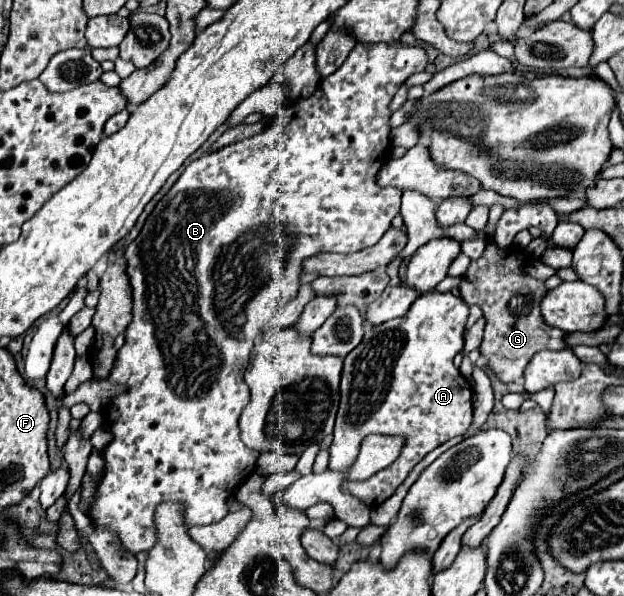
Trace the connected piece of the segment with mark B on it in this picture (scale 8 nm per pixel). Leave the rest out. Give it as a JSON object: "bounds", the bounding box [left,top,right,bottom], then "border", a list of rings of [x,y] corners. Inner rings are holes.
{"bounds":[93,42,427,552],"border":[[[357,42],[353,52],[347,56],[343,66],[335,70],[333,74],[325,76],[313,96],[293,100],[289,102],[291,106],[281,108],[281,112],[271,120],[269,126],[265,126],[259,134],[229,144],[217,152],[211,152],[207,156],[201,156],[199,160],[193,160],[179,180],[173,184],[173,188],[161,198],[161,202],[155,206],[155,210],[149,214],[145,220],[145,226],[141,234],[127,246],[125,258],[127,258],[127,272],[129,280],[133,286],[133,320],[125,332],[127,342],[119,350],[119,358],[115,362],[113,372],[109,374],[109,382],[117,382],[129,388],[129,392],[117,396],[109,406],[101,410],[103,422],[111,428],[113,440],[109,442],[109,448],[105,448],[105,476],[103,482],[99,484],[97,498],[93,504],[93,520],[105,528],[113,528],[113,532],[119,532],[121,542],[129,552],[145,552],[153,546],[155,540],[155,528],[153,528],[153,512],[157,502],[165,500],[179,500],[187,504],[185,516],[187,516],[187,526],[197,526],[197,524],[213,524],[219,522],[227,514],[227,498],[233,496],[233,488],[241,482],[243,474],[249,476],[249,472],[255,470],[259,452],[247,448],[241,438],[239,438],[239,414],[241,408],[249,400],[249,388],[243,380],[245,366],[249,364],[249,354],[253,348],[253,338],[265,330],[269,320],[275,316],[275,312],[285,306],[299,288],[299,278],[301,278],[301,268],[303,260],[317,256],[321,252],[359,252],[363,248],[369,248],[381,240],[381,236],[391,228],[393,218],[399,214],[401,208],[401,190],[397,188],[381,188],[377,184],[377,172],[381,166],[391,158],[391,142],[389,142],[389,132],[391,132],[391,110],[389,104],[399,90],[399,86],[415,72],[423,72],[427,68],[427,52],[423,46],[405,46],[405,44],[361,44]],[[183,328],[191,328],[191,336],[177,336]]]}

